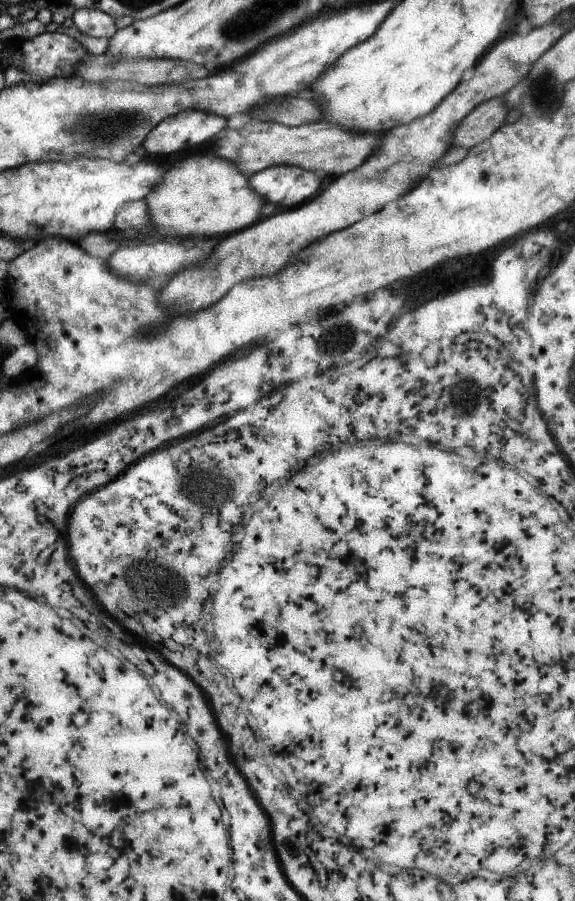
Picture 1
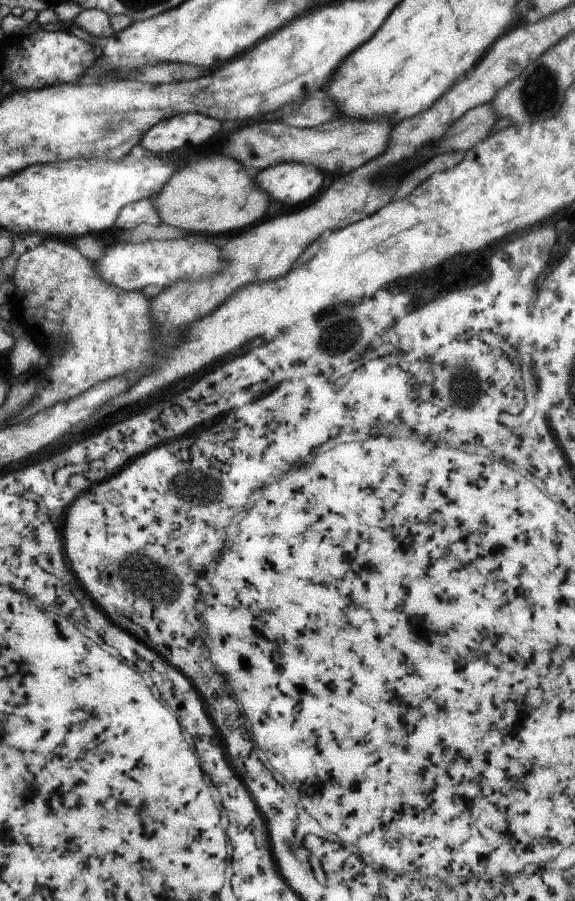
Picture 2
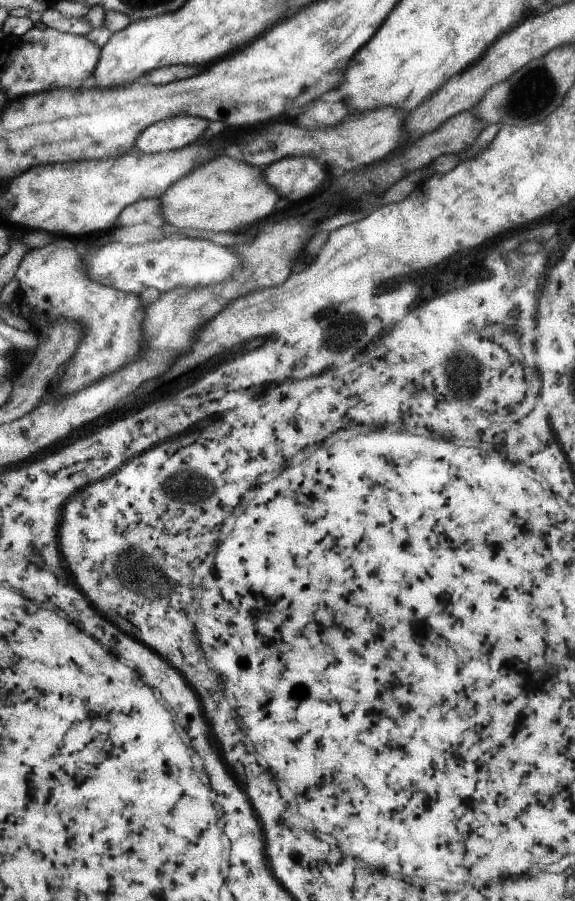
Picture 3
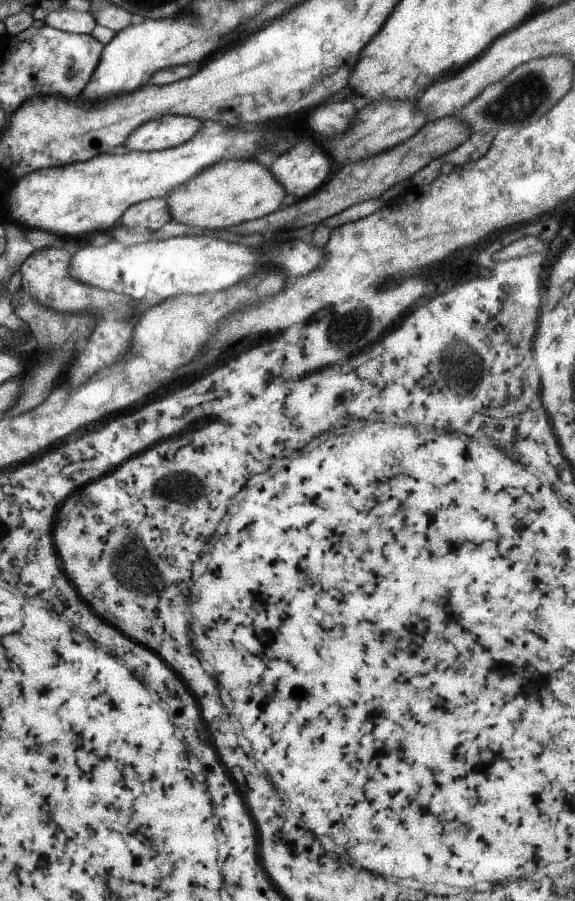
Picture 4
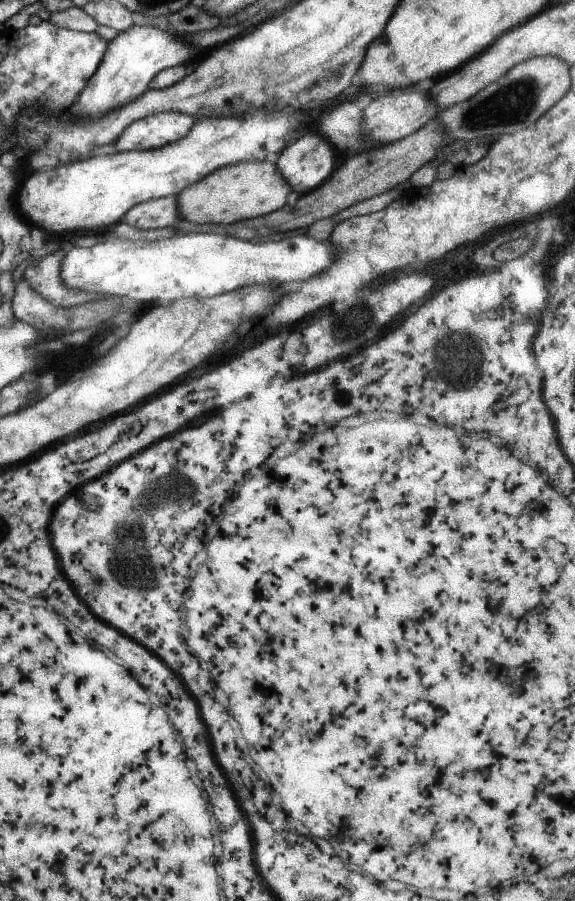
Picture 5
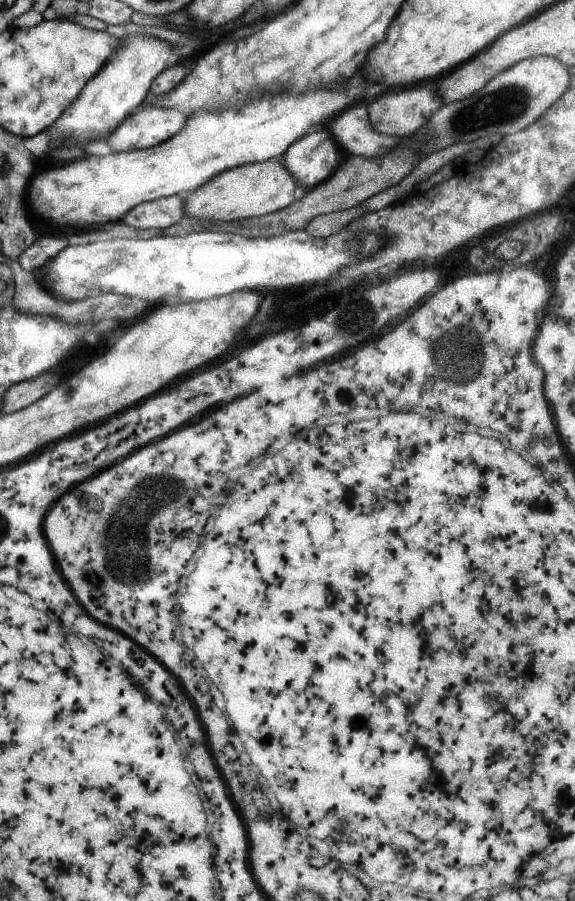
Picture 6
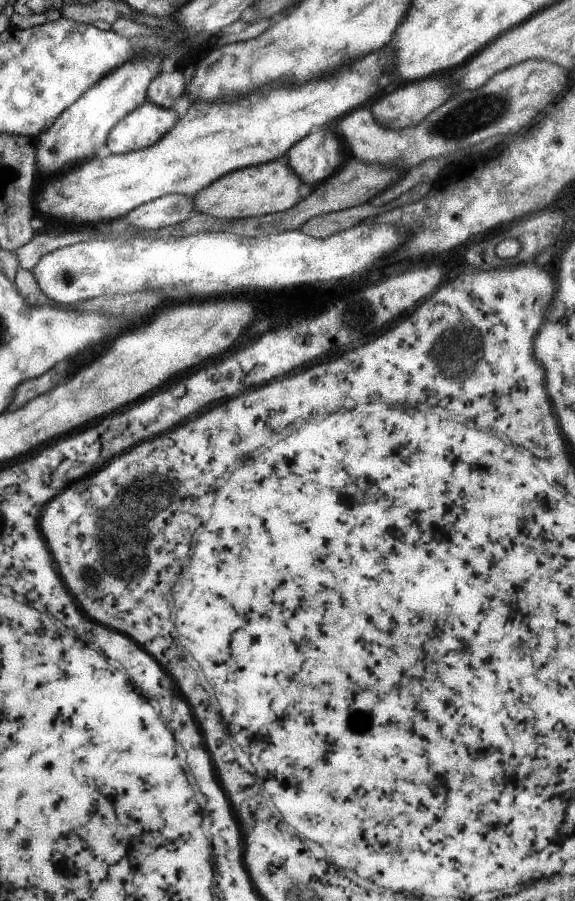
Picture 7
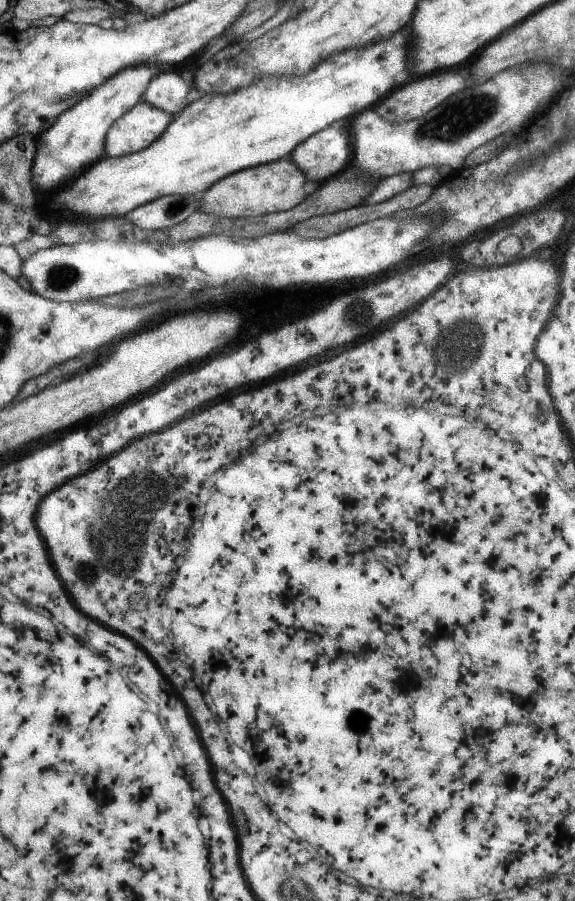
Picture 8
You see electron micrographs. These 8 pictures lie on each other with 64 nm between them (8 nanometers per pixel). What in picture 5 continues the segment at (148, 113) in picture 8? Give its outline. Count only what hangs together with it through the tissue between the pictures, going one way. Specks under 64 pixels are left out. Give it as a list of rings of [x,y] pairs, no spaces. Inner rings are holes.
[[[153,113],[128,124],[115,147],[118,151],[150,151],[165,147],[182,139],[195,121],[194,117],[183,113]]]

